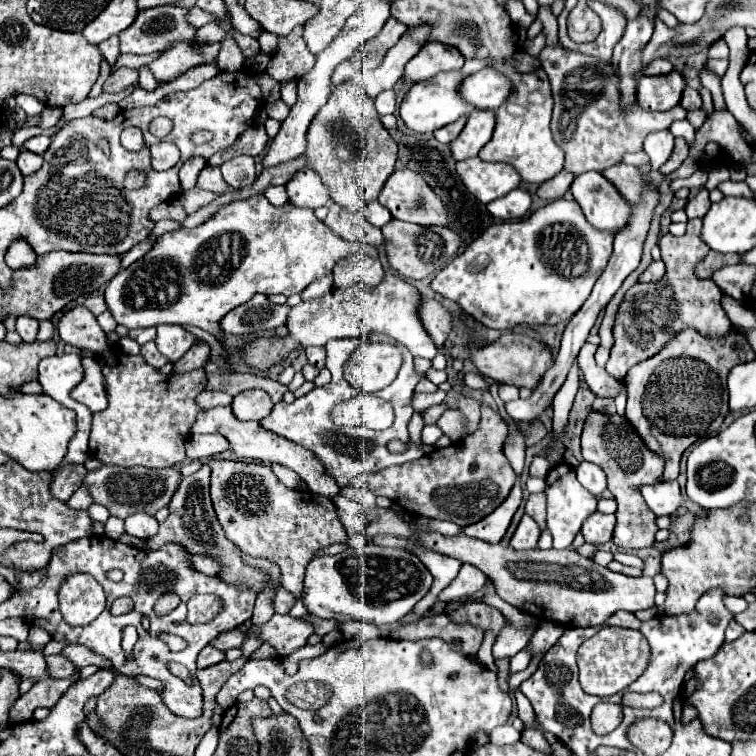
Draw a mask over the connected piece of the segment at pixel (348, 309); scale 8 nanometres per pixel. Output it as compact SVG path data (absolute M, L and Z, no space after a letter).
M385 272L383 282L377 288L369 288L365 284L357 284L353 288L333 288L321 298L301 302L291 310L287 320L287 336L257 336L253 344L245 346L245 360L257 368L269 368L279 360L287 358L287 354L295 346L325 346L331 338L365 338L367 334L385 334L393 340L399 336L399 344L403 344L413 356L421 356L433 360L437 354L435 344L427 336L425 328L419 324L417 308L421 304L421 294L417 288L407 284L403 278Z

